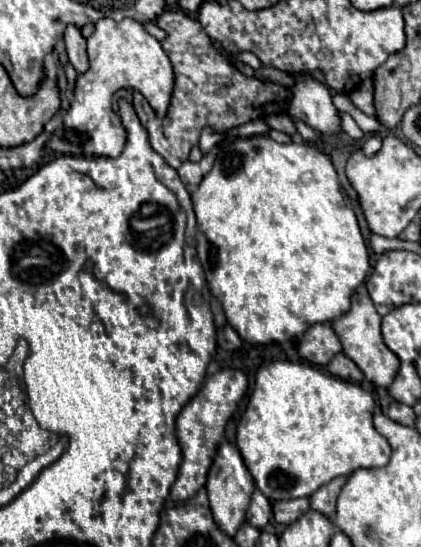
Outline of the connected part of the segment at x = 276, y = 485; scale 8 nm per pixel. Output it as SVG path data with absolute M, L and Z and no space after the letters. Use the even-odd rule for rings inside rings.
M278 360L262 366L246 412L236 430L236 446L258 490L270 500L310 496L338 476L350 476L358 468L380 468L390 460L390 446L372 424L374 398L358 384L328 376L312 366Z

